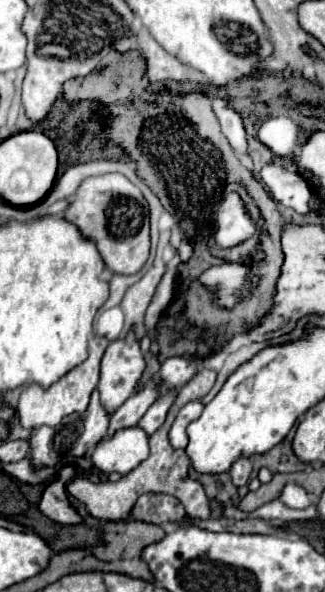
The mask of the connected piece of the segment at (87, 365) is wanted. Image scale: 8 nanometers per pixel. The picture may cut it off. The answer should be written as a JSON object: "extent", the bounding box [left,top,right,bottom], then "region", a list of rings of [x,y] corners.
{"extent":[19,337,109,429],"region":[[[91,337],[89,341],[89,357],[73,367],[69,373],[65,373],[55,385],[47,387],[47,389],[39,389],[39,385],[29,385],[27,389],[21,391],[21,397],[19,397],[19,417],[21,417],[21,425],[27,427],[27,429],[35,429],[35,427],[41,427],[41,425],[57,425],[63,417],[75,413],[75,411],[85,411],[87,405],[89,405],[89,397],[91,397],[91,391],[97,387],[97,381],[99,381],[99,363],[101,363],[101,357],[105,353],[109,345],[109,339],[107,337]]]}

